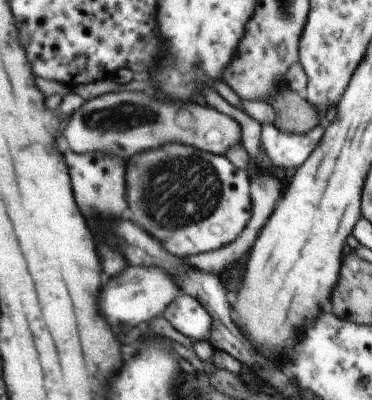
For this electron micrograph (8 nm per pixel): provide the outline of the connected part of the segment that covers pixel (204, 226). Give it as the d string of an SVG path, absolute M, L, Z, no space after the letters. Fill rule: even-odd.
M165 144L127 162L127 204L139 228L159 240L167 252L183 258L217 250L241 234L251 216L250 178L225 155Z

